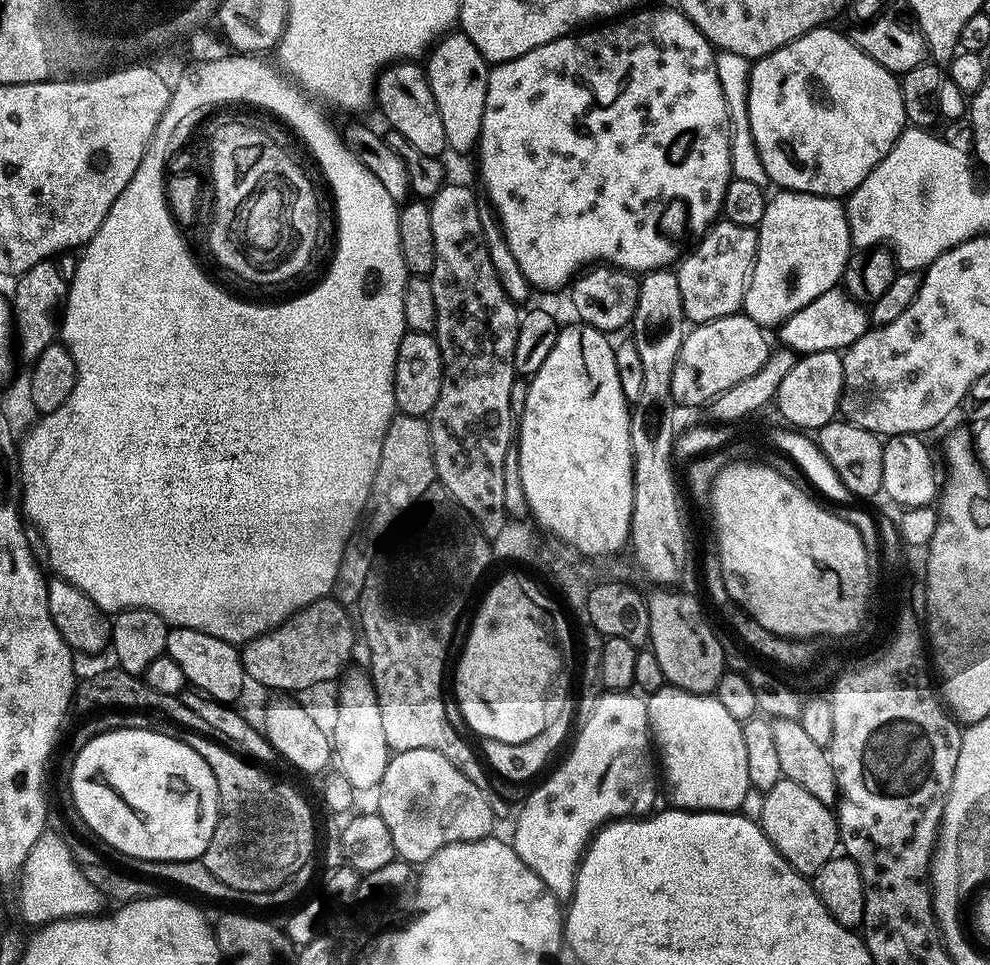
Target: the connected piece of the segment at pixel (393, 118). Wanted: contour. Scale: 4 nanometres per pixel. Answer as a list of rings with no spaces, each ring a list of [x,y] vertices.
[[[416,62],[389,64],[376,77],[374,100],[377,105],[380,103],[380,112],[388,119],[387,127],[391,131],[402,134],[402,138],[406,138],[410,146],[418,146],[422,154],[443,157],[448,148],[446,130],[442,130],[442,117],[438,115],[425,69],[418,65]]]

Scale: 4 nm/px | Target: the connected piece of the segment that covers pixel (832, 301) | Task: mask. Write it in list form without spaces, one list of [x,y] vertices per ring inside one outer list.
[[[835,287],[814,298],[810,306],[802,306],[802,310],[790,314],[790,318],[786,318],[783,324],[779,325],[779,343],[792,352],[806,356],[815,352],[840,352],[858,342],[858,338],[862,338],[862,334],[866,334],[869,327],[869,309],[844,290]]]

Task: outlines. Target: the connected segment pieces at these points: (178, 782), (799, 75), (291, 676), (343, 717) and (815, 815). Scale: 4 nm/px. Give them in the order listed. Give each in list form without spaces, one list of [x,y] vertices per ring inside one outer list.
[[[110,728],[91,736],[79,747],[76,757],[72,760],[72,769],[68,772],[68,792],[72,795],[71,807],[83,818],[85,829],[89,833],[92,831],[102,843],[109,844],[114,851],[128,856],[129,861],[198,860],[203,857],[206,846],[210,842],[210,834],[214,834],[214,826],[220,817],[220,803],[214,774],[210,774],[210,766],[206,766],[206,762],[202,762],[202,754],[194,754],[194,750],[190,750],[190,746],[186,746],[186,742],[161,732],[155,732],[153,728]]]
[[[821,26],[802,34],[794,42],[774,50],[770,55],[762,57],[752,65],[752,73],[748,79],[748,121],[754,138],[754,146],[758,150],[758,158],[762,158],[762,166],[766,166],[766,174],[769,181],[780,190],[789,192],[809,192],[815,196],[831,196],[833,198],[847,197],[860,185],[886,158],[888,151],[894,146],[894,142],[900,137],[900,133],[906,127],[904,118],[904,99],[900,89],[900,80],[897,73],[886,70],[874,62],[874,58],[867,56],[862,49],[847,35],[835,32],[832,26]]]
[[[335,598],[315,600],[314,603],[301,608],[299,612],[295,612],[293,616],[289,616],[278,627],[270,629],[269,632],[263,632],[258,638],[249,640],[240,652],[245,677],[251,683],[253,680],[264,688],[273,688],[276,691],[273,693],[276,694],[301,694],[318,682],[336,680],[349,667],[347,666],[348,659],[352,656],[352,647],[355,646],[356,640],[358,644],[358,632],[354,627],[353,617],[351,620],[348,612],[349,609]]]
[[[351,672],[339,681],[337,717],[330,731],[334,768],[356,790],[376,790],[382,782],[382,774],[386,774],[390,759],[386,734],[382,730],[382,710],[378,710],[378,698],[371,679],[365,673],[363,676],[360,672]]]
[[[780,779],[768,792],[764,793],[765,805],[758,821],[766,838],[790,862],[790,866],[801,876],[813,877],[841,847],[838,816],[829,805],[818,802],[814,794],[802,790],[798,782]]]

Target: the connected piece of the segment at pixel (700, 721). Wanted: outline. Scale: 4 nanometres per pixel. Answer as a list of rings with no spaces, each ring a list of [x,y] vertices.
[[[663,686],[648,701],[648,727],[658,753],[662,780],[668,783],[671,807],[690,812],[735,812],[743,806],[743,799],[750,789],[746,770],[746,738],[744,725],[735,720],[718,702],[715,695],[687,692],[681,688]]]

